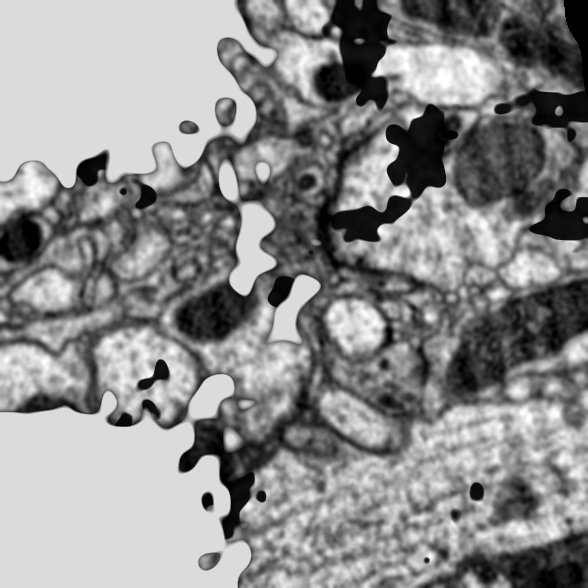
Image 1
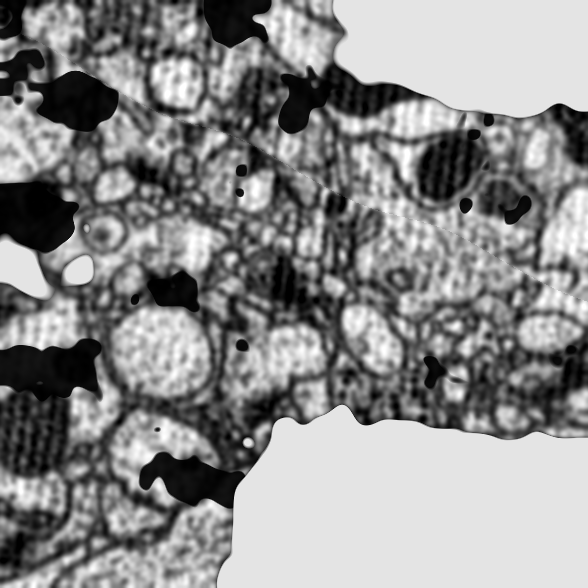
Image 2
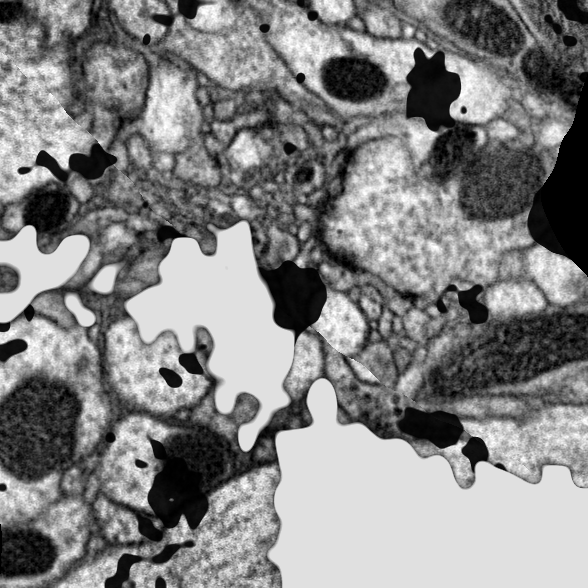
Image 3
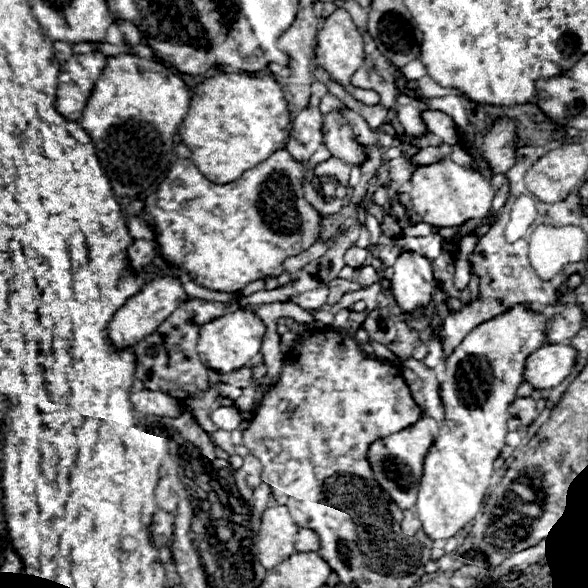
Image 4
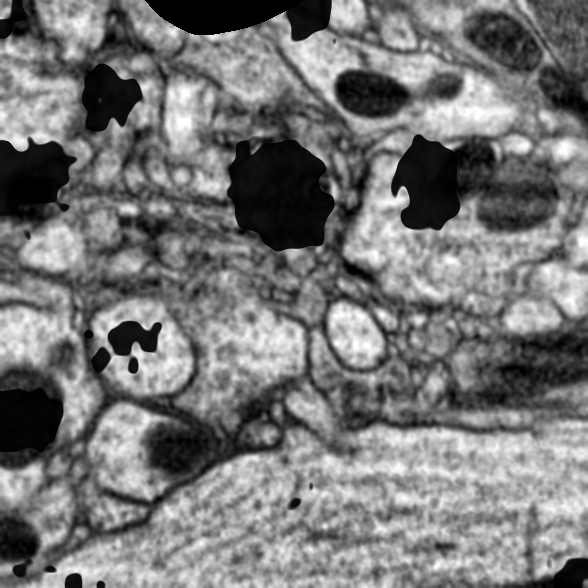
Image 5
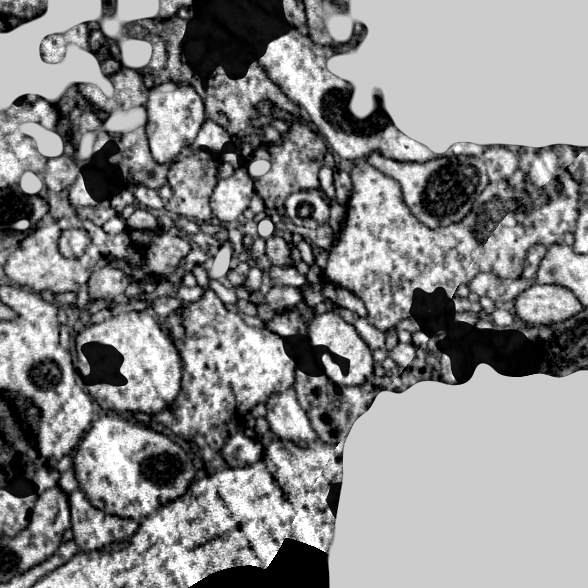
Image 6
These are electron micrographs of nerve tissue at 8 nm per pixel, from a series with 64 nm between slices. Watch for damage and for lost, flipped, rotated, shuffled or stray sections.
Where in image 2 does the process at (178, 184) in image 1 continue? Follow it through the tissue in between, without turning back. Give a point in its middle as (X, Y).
(177, 83)

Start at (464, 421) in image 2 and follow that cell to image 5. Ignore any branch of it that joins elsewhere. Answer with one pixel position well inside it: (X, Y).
(479, 419)

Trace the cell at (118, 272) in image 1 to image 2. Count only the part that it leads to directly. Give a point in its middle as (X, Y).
(132, 280)

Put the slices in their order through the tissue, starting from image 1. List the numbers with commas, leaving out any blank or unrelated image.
1, 4, 3, 5, 6, 2

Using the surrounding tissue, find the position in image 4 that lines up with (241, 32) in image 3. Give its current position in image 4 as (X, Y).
(529, 272)

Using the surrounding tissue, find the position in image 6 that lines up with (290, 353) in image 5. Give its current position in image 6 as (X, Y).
(275, 370)

